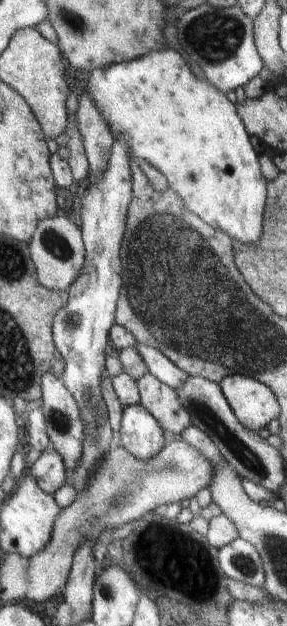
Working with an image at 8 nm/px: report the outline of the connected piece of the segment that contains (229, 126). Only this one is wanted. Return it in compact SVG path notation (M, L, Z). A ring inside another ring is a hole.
M166 48L165 51L150 52L147 56L142 56L129 62L112 64L108 68L88 71L86 81L84 82L83 94L85 93L90 93L92 99L100 106L100 111L104 114L105 120L112 126L116 140L120 137L126 139L126 143L132 149L133 158L140 158L156 169L159 169L167 177L170 188L181 197L182 201L185 200L185 206L196 213L201 220L204 220L213 228L221 229L225 234L228 234L232 239L238 240L241 244L258 244L264 232L264 216L269 182L261 173L261 167L259 166L260 155L255 153L249 142L250 136L245 130L241 113L237 112L235 104L227 99L226 93L215 88L208 80L195 78L191 74L189 66L185 64L185 60L181 60L181 56L175 50L169 50L169 48Z

